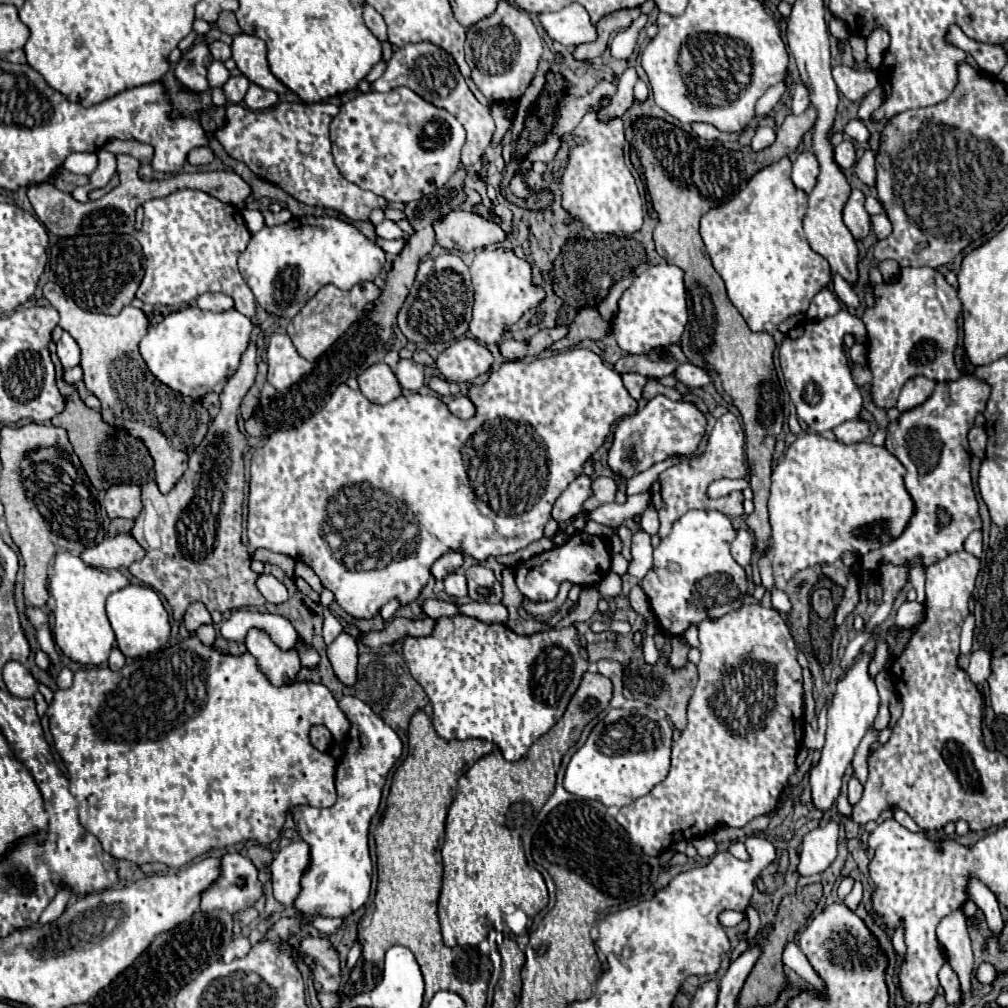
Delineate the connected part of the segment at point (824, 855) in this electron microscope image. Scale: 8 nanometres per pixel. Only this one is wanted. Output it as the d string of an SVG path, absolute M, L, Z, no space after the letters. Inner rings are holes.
M830 822L826 826L810 830L804 836L798 872L802 876L810 876L826 870L830 862L836 858L836 846L838 846L838 824Z

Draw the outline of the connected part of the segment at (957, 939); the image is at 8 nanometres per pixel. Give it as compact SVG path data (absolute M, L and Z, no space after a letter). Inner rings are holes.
M960 904L952 914L946 914L936 930L938 938L946 946L948 964L956 970L960 978L960 992L968 994L972 990L972 972L974 972L974 954L966 926L966 912L964 904Z

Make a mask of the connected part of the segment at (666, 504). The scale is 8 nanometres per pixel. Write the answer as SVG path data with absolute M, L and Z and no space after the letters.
M726 412L724 416L718 418L710 438L708 438L708 446L706 446L702 458L692 458L684 464L672 466L658 476L658 482L654 482L650 488L650 496L652 496L654 508L658 510L658 516L660 516L660 530L658 530L660 538L668 536L672 524L682 514L686 514L688 510L694 510L694 508L718 510L728 518L738 518L744 514L742 492L732 492L732 494L728 494L724 498L716 498L716 500L706 494L706 488L718 478L744 478L748 474L744 447L745 434L742 424L738 422L738 418L732 412Z

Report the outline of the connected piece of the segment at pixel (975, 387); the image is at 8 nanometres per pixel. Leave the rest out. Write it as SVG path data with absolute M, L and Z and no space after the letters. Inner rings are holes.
M962 374L958 380L938 382L926 402L902 412L894 426L890 422L886 428L886 448L906 468L904 486L914 502L914 514L900 538L894 538L888 546L870 550L860 558L860 570L870 576L880 576L882 566L898 566L900 562L912 558L920 558L922 566L930 566L944 560L948 554L964 550L964 540L968 534L982 530L978 500L970 480L968 430L974 426L976 414L986 408L988 398L988 382L976 378L974 374ZM940 510L950 516L950 524L940 526Z

